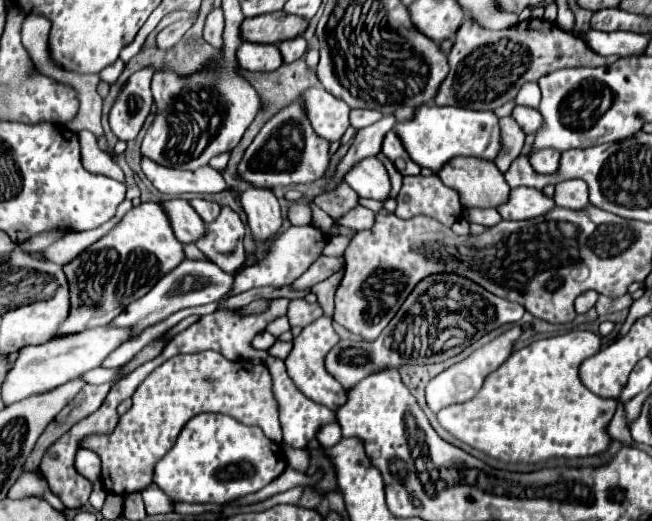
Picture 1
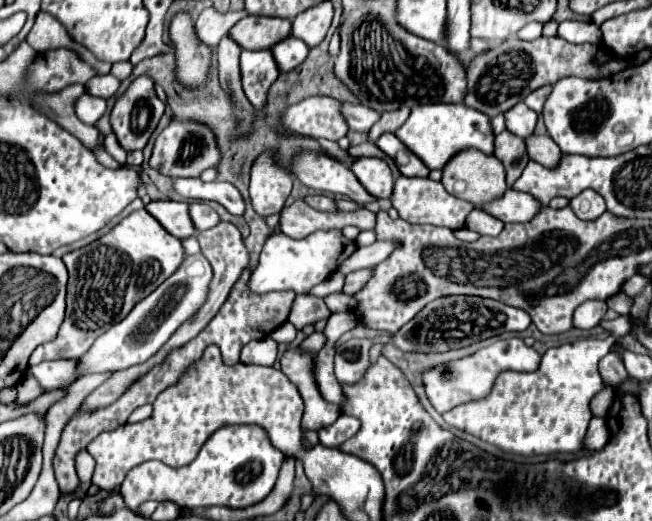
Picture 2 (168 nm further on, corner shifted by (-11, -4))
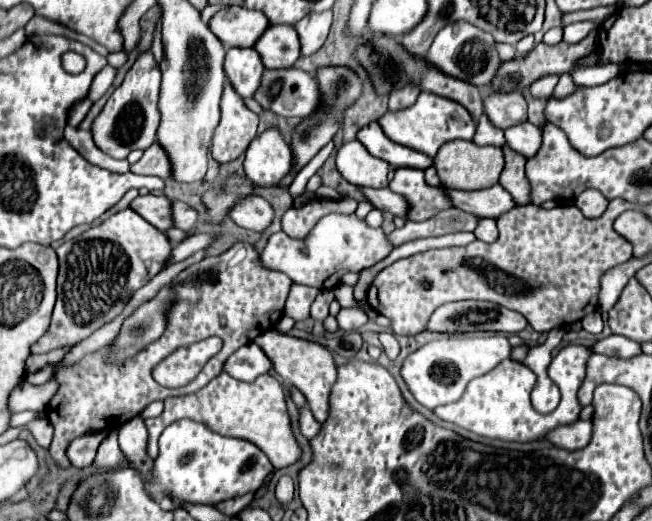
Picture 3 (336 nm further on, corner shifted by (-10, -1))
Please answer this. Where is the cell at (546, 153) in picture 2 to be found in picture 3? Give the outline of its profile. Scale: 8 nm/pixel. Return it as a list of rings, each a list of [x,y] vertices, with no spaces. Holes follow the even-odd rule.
[[[521,122],[521,124],[505,130],[505,140],[511,150],[523,154],[525,158],[531,158],[539,150],[541,130],[537,126],[533,126],[531,122]]]

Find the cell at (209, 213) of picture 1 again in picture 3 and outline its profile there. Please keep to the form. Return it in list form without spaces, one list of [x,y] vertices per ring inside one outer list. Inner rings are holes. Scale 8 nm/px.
[[[171,202],[171,218],[175,228],[189,232],[197,224],[197,212],[189,208],[185,202]]]

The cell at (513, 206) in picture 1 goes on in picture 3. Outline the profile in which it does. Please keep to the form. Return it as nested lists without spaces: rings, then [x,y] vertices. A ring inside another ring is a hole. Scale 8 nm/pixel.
[[[499,184],[485,190],[471,190],[471,192],[445,188],[445,192],[455,208],[481,218],[499,218],[499,214],[515,208],[511,194],[507,194],[505,188],[501,188]]]

